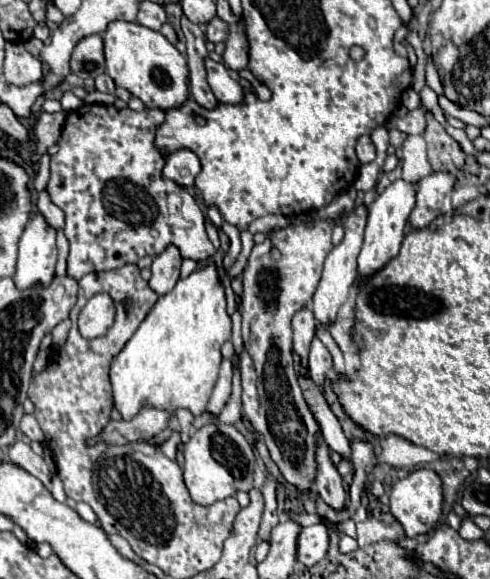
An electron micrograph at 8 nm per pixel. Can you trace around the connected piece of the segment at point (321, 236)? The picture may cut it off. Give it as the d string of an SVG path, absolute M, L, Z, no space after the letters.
M311 222L287 226L281 230L273 230L265 242L255 244L249 256L249 262L241 274L243 278L243 352L241 352L241 400L243 414L253 424L253 428L263 436L271 458L277 462L283 472L287 484L293 484L299 490L313 488L315 484L315 432L317 422L303 398L301 386L297 382L293 354L291 354L291 318L303 310L313 296L327 252L333 248L331 244L331 224L329 222Z

